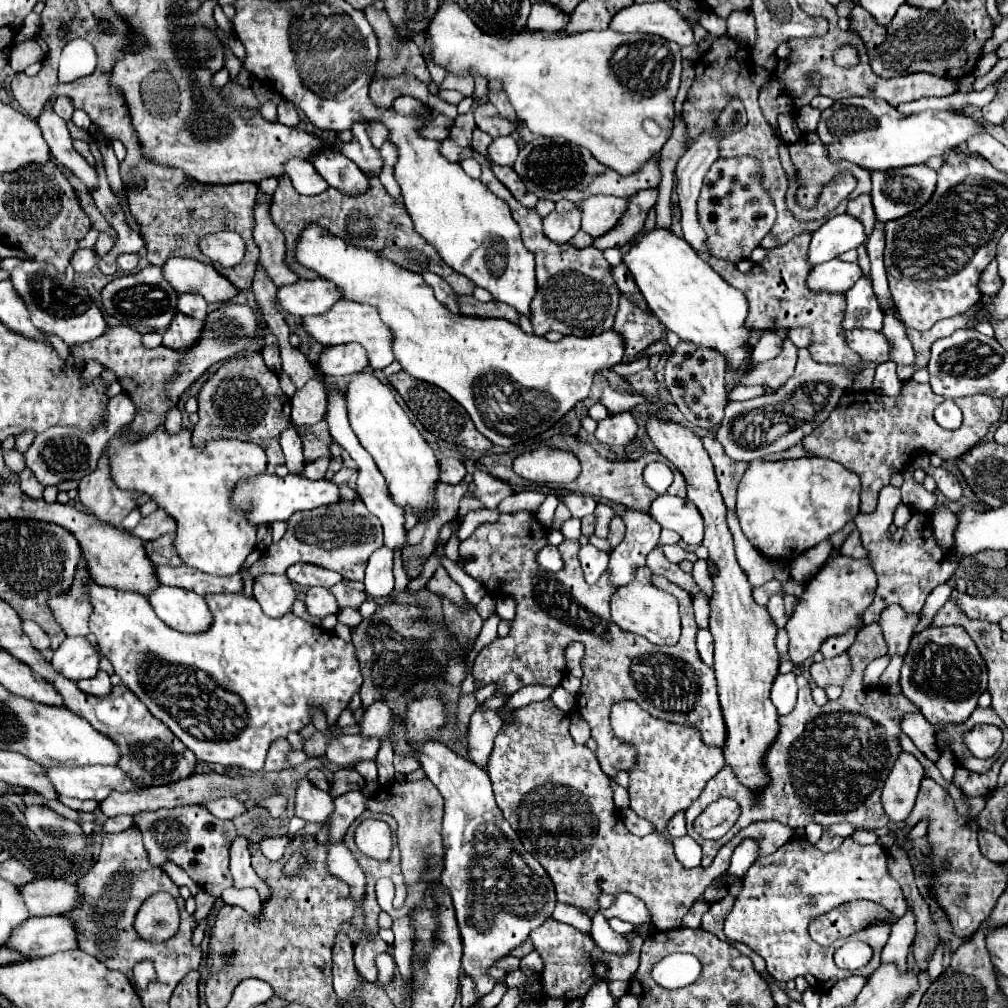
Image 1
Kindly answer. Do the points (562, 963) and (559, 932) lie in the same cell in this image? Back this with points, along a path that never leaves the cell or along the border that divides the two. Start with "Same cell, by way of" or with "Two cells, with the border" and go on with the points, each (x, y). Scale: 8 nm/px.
Same cell, by way of (563, 960)

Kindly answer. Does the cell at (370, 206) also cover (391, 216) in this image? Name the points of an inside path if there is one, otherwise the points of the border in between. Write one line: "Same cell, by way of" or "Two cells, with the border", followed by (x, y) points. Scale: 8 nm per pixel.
Same cell, by way of (380, 214)

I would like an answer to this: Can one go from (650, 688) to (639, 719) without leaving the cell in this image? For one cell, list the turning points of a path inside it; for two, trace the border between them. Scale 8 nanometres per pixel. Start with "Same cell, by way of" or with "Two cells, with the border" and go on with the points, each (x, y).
Two cells, with the border (616, 703), (622, 699), (633, 699), (642, 709), (648, 711), (650, 715), (668, 721)

